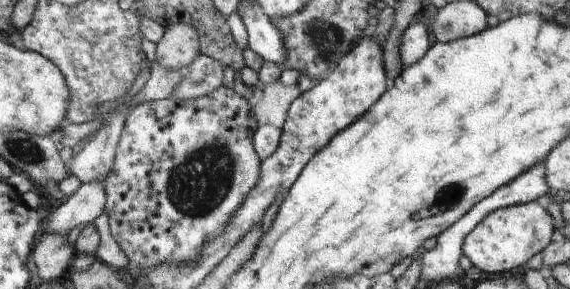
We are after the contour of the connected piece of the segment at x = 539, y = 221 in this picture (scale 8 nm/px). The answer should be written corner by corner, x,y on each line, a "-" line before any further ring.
538,202
507,206
488,213
464,239
462,247
472,265
481,271
495,273
523,265
529,257
547,247
553,237
553,219

